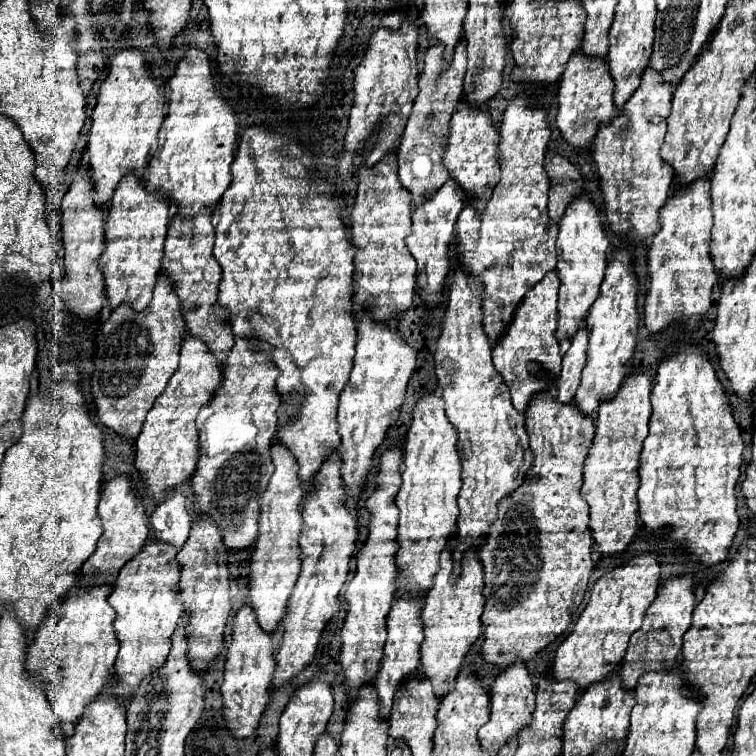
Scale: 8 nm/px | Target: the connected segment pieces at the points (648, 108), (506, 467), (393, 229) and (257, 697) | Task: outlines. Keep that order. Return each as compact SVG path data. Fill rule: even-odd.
M647 66L639 88L607 124L601 124L593 140L593 160L601 176L607 220L617 234L631 232L633 240L647 242L657 232L657 212L669 196L673 168L661 160L659 148L665 138L665 120L671 110L673 84L663 82L661 72Z
M457 262L453 272L449 300L441 320L441 334L435 350L435 374L443 388L447 418L459 434L457 448L463 464L463 486L457 498L457 536L465 538L469 546L453 548L455 558L459 558L467 548L481 546L483 536L489 532L489 524L497 516L497 502L523 482L523 476L533 462L523 414L513 408L509 388L493 366L491 342L483 330L483 284L463 270L461 262Z
M389 152L381 162L367 168L363 162L359 168L359 188L355 194L355 206L351 212L351 240L357 246L355 254L355 312L371 308L373 318L391 320L397 312L411 306L415 294L417 264L405 244L405 236L411 234L411 208L413 198L397 178L397 152Z
M243 604L237 616L233 618L231 646L225 656L225 680L221 686L225 702L223 714L227 720L227 728L231 728L231 732L237 738L245 738L257 728L259 718L269 702L269 686L273 672L275 672L275 658L271 636L259 626L253 608L249 604Z

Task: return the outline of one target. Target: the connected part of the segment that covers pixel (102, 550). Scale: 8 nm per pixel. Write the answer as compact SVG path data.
M119 474L117 478L103 484L101 500L99 500L99 506L97 506L97 516L101 520L103 534L101 534L101 538L97 542L95 552L87 558L87 562L81 568L81 572L87 578L87 580L83 580L83 584L105 584L105 582L113 584L115 578L117 578L119 568L131 556L135 556L135 552L139 552L139 548L143 546L143 542L149 536L147 514L145 514L143 502L137 500L137 494L135 494L135 490L131 486L129 474Z

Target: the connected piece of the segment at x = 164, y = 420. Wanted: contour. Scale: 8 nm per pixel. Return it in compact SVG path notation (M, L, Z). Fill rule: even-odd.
M185 336L181 346L181 362L177 372L171 376L165 392L155 400L153 408L149 410L141 434L135 442L135 466L147 484L149 494L157 500L163 500L169 488L183 484L193 472L197 464L197 426L195 418L197 412L209 404L215 394L215 388L223 382L223 366L219 364L217 356L211 354L209 346L195 338ZM139 444L139 448L137 448Z

